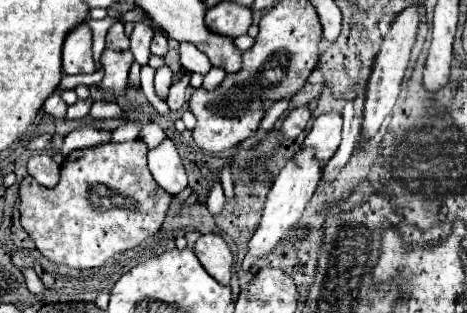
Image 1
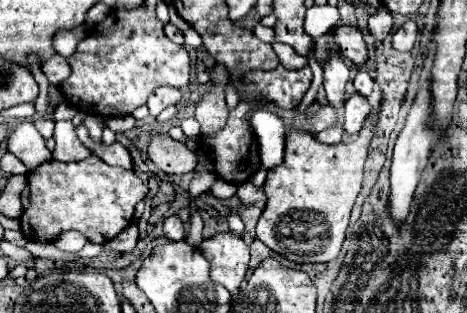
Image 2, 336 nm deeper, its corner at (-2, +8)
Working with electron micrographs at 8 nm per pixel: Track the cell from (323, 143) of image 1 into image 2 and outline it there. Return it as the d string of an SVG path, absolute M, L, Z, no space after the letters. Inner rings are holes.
M352 94L348 100L346 100L346 122L344 122L344 130L348 134L358 134L362 124L364 124L364 118L370 114L370 104L364 96L360 94Z

